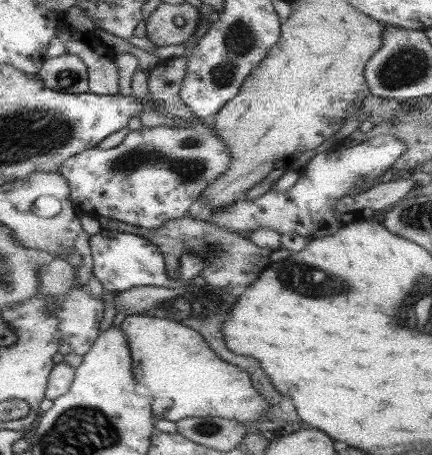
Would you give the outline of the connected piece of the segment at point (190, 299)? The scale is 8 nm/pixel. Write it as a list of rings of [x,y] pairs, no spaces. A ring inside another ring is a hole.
[[[187,284],[173,289],[153,286],[132,287],[113,295],[112,303],[117,312],[124,311],[127,316],[146,315],[171,321],[175,320],[177,323],[195,330],[203,336],[205,342],[209,343],[209,348],[212,352],[215,352],[217,357],[249,373],[251,386],[267,400],[271,413],[276,414],[276,405],[281,399],[277,390],[273,389],[271,383],[267,381],[267,375],[261,371],[259,363],[255,363],[255,359],[251,359],[251,357],[237,355],[227,350],[225,342],[223,342],[221,323],[224,319],[227,319],[227,311],[235,305],[235,299],[237,299],[237,296],[230,288],[216,288],[207,284],[203,286]]]

